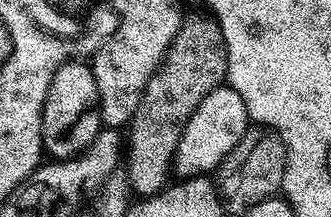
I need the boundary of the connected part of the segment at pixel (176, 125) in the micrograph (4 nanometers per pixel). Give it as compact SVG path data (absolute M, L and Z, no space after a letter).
M189 16L181 24L174 43L168 49L168 56L150 83L146 83L142 99L126 126L126 180L129 190L137 198L153 197L168 188L174 173L178 141L182 139L186 123L190 123L190 115L198 111L198 103L202 103L210 91L225 84L228 48L218 22L211 16L203 16Z

